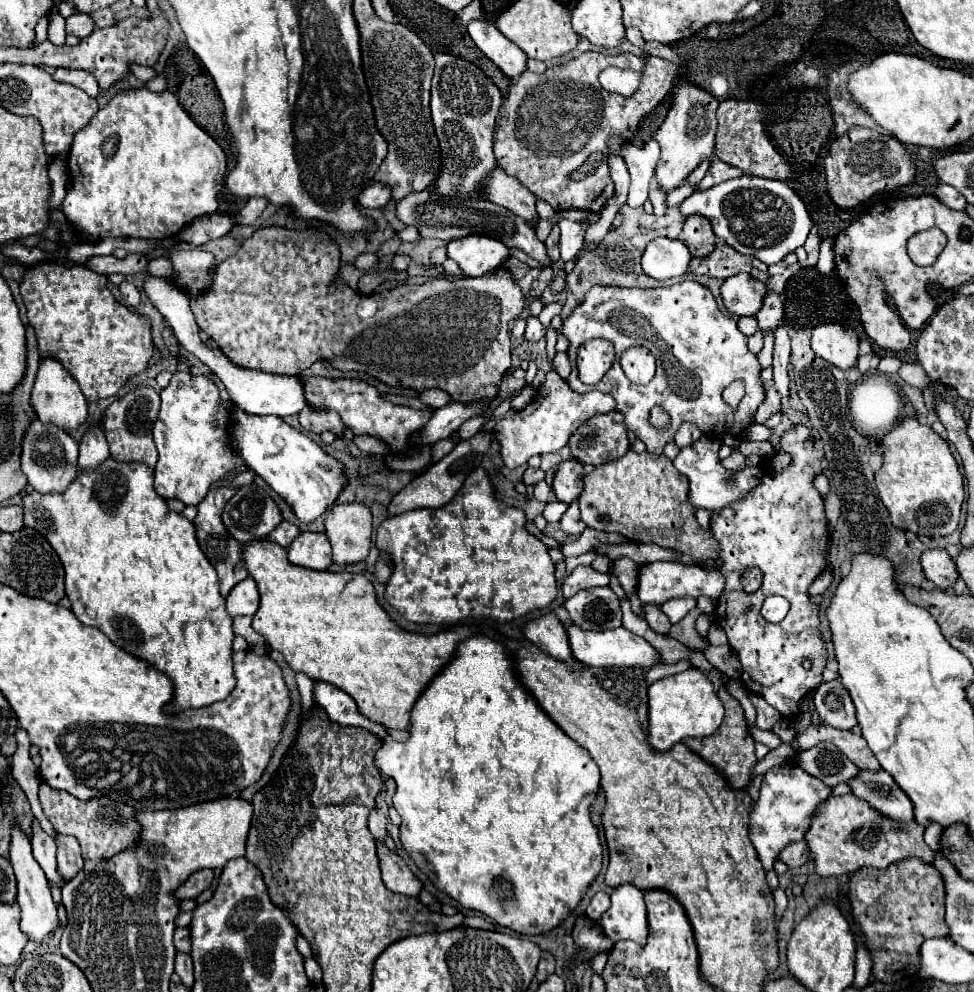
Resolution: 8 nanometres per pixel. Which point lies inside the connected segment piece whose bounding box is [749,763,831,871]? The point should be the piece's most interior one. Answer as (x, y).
(789, 796)

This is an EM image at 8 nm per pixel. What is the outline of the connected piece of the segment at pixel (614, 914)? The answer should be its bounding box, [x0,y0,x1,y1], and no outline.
[599,885,647,941]

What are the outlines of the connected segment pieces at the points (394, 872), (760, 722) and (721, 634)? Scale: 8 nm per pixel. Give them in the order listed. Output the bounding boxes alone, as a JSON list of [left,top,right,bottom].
[[377,841,423,897],[749,694,783,730],[707,625,727,645]]

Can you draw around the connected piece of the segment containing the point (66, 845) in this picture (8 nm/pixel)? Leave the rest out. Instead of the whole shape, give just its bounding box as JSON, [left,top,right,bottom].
[57,835,83,883]

